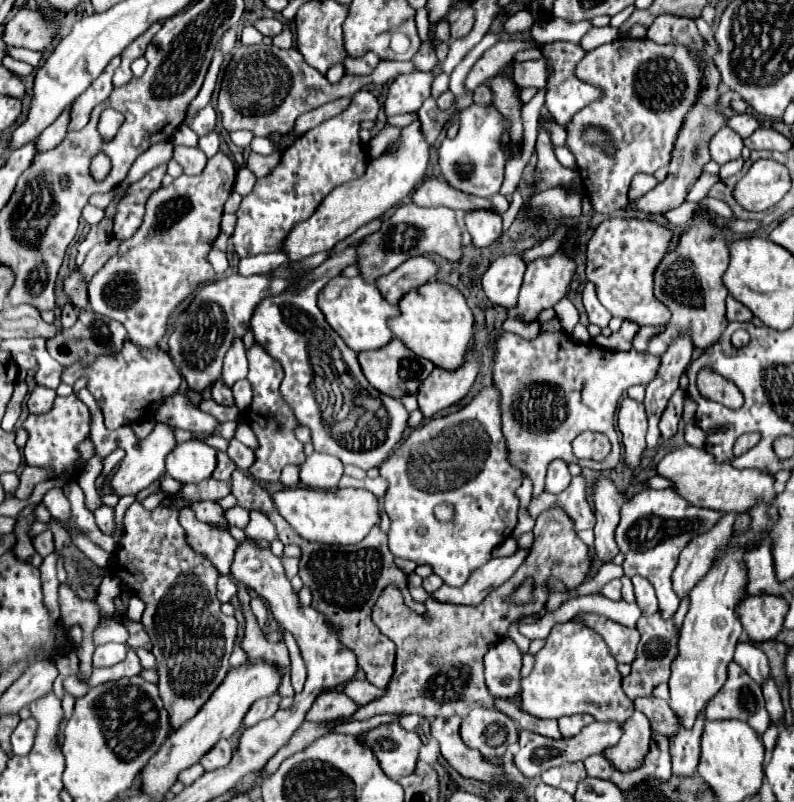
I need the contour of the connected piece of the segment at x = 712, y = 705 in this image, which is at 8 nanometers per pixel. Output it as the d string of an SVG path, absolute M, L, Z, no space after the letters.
M736 662L728 666L728 682L720 694L708 702L704 712L706 720L742 720L760 736L770 726L760 684L756 684L746 670L740 670L740 664Z

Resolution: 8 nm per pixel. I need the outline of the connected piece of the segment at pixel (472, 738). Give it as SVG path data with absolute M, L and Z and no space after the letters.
M474 710L472 714L468 714L464 720L462 720L462 726L460 726L460 736L464 740L466 746L470 748L476 748L480 750L488 760L500 760L504 756L504 750L506 748L492 748L486 744L486 740L482 738L482 726L494 722L494 710Z

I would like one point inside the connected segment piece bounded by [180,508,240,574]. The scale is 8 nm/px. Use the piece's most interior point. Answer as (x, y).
(217, 543)

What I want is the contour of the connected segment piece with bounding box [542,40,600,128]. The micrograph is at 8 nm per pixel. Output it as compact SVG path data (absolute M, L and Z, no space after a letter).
M557 40L548 44L544 44L542 54L550 60L550 68L552 68L552 78L548 80L548 94L545 97L548 110L554 114L556 122L566 128L566 124L572 120L572 116L584 108L588 102L600 98L600 92L592 86L588 86L586 82L582 82L580 78L574 75L577 64L585 56L585 52L580 48L579 44L572 42Z

